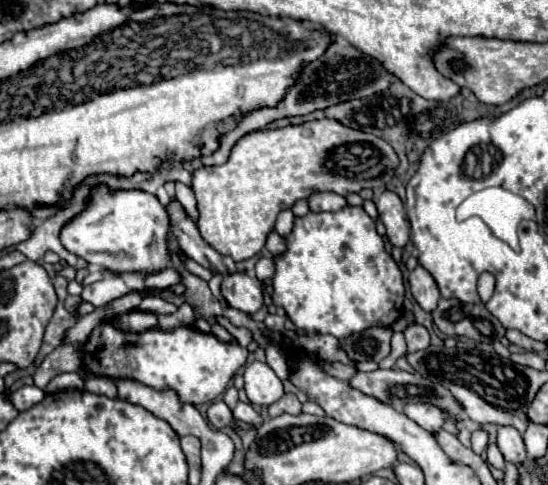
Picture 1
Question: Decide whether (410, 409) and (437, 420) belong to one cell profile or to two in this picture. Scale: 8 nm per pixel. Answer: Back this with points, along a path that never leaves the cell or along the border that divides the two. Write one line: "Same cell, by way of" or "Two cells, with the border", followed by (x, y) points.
Same cell, by way of (424, 418)

